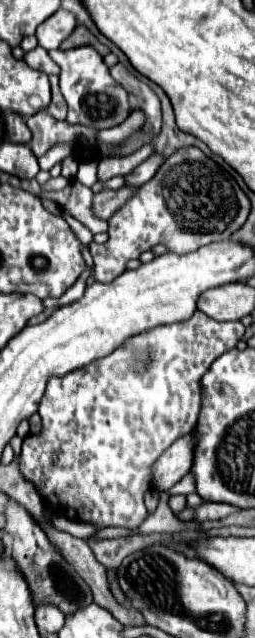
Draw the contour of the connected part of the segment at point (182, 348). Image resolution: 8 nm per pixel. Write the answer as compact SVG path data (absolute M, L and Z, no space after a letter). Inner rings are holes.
M195 311L191 319L181 321L181 323L171 323L171 325L161 325L143 333L137 333L133 337L129 337L127 341L123 341L113 353L109 353L103 359L97 359L61 379L51 379L49 387L45 391L45 397L41 401L39 407L39 415L43 421L41 433L39 435L27 435L23 441L23 451L19 457L19 471L21 475L35 485L37 493L41 495L43 503L47 505L47 509L55 515L63 515L75 523L87 523L93 525L95 529L105 529L105 527L129 527L129 529L137 529L145 519L147 519L147 509L143 503L145 493L151 489L151 467L153 463L159 459L159 455L179 437L191 433L197 425L197 417L201 411L201 377L207 373L207 369L211 367L211 363L223 355L225 351L231 351L235 347L223 347L223 325L213 319L209 319L205 313Z

